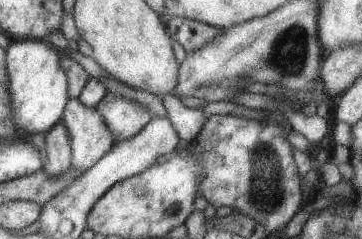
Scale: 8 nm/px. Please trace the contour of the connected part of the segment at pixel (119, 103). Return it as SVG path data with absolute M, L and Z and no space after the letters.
M108 92L96 107L98 114L114 134L115 144L134 138L152 120L141 104Z

